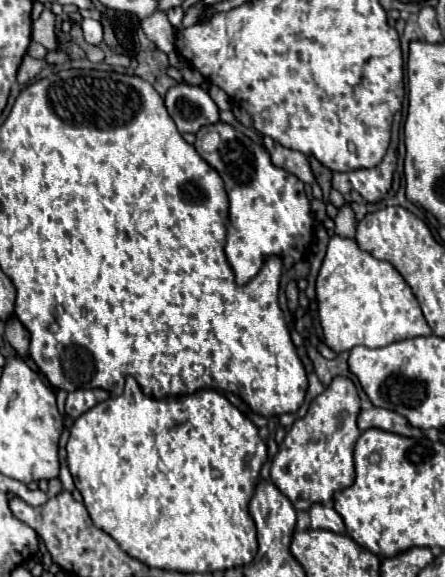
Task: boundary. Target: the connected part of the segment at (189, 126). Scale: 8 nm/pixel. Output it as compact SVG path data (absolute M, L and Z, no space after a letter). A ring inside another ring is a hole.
M178 84L168 90L164 102L180 134L196 134L200 128L220 120L216 102L200 86Z

